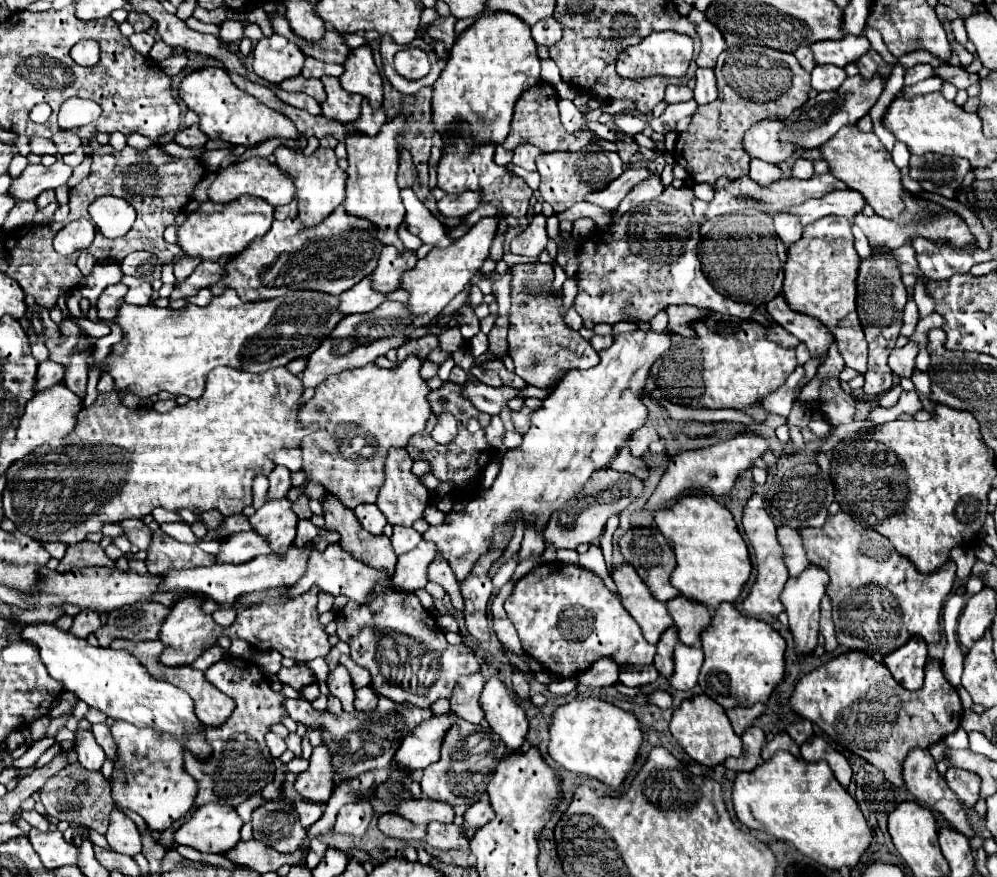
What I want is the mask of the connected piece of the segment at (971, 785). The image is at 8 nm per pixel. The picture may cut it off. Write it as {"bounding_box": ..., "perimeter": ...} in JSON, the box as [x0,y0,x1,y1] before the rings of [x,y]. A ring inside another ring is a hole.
{"bounding_box":[946,768,981,806],"perimeter":[[[949,768],[946,772],[946,782],[966,806],[974,806],[980,798],[981,779],[973,772]]]}

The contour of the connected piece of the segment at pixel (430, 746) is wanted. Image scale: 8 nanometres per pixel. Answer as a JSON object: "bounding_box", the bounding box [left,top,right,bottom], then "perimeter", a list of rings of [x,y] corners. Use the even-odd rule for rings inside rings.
{"bounding_box":[394,712,458,770],"perimeter":[[[446,712],[440,716],[432,716],[418,724],[400,744],[394,760],[400,768],[406,770],[424,770],[432,762],[440,758],[440,746],[444,742],[444,734],[456,724],[458,716],[454,712]]]}

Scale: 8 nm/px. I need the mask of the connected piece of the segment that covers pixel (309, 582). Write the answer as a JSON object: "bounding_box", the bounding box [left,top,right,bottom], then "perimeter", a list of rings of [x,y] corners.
{"bounding_box":[290,542,392,602],"perimeter":[[[338,542],[326,546],[326,550],[314,550],[312,554],[312,562],[308,562],[308,574],[304,574],[304,578],[300,578],[300,582],[296,582],[294,586],[290,586],[290,596],[298,596],[308,592],[312,586],[318,586],[322,592],[328,592],[332,596],[346,596],[350,600],[356,602],[368,602],[372,598],[376,598],[374,594],[374,586],[378,586],[380,580],[392,580],[392,574],[388,574],[386,570],[378,570],[368,566],[366,562],[356,560],[350,552],[346,552]]]}

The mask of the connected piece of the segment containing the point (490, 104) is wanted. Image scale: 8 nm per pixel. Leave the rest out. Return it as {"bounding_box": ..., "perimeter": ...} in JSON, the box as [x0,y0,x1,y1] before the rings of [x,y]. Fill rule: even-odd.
{"bounding_box":[432,12,540,144],"perimeter":[[[490,12],[482,14],[468,30],[464,30],[450,50],[450,58],[440,78],[434,82],[432,96],[432,118],[434,128],[442,134],[456,132],[456,120],[468,120],[472,126],[474,142],[494,142],[500,144],[510,132],[510,122],[514,114],[514,104],[522,96],[524,90],[536,86],[540,82],[540,56],[536,50],[536,42],[530,36],[530,26],[512,12]]]}

